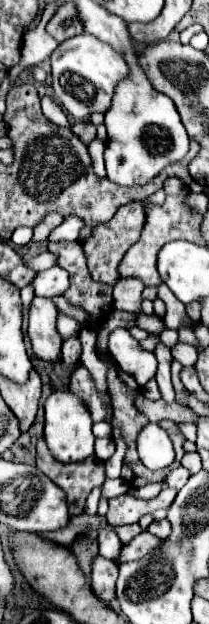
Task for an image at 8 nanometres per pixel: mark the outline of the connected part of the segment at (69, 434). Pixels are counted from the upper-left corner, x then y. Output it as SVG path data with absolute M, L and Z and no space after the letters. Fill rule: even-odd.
M68 386L56 388L44 404L46 410L46 426L44 440L52 450L52 456L60 462L80 462L94 454L94 434L92 434L92 416L88 416L86 404L80 396L72 394Z

